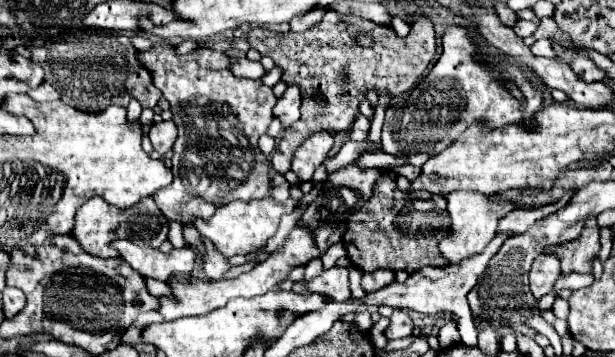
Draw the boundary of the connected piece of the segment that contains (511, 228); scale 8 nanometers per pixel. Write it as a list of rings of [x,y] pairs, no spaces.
[[[566,194],[560,202],[552,204],[552,206],[544,206],[544,208],[518,208],[510,214],[506,214],[500,222],[498,222],[498,234],[504,234],[504,232],[512,232],[514,236],[516,234],[522,234],[526,232],[536,220],[560,210],[566,202],[570,200],[570,194]]]

